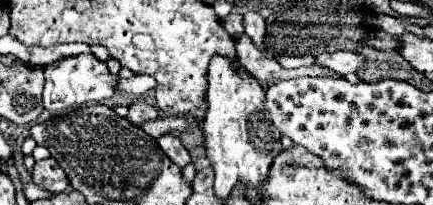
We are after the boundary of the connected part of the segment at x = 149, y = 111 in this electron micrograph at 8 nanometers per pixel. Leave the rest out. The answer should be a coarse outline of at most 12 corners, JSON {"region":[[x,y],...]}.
{"region":[[139,101],[129,109],[129,121],[135,125],[159,117],[159,109]]}

